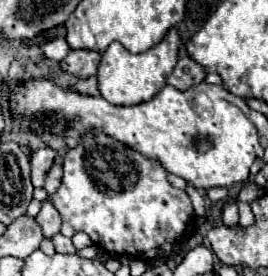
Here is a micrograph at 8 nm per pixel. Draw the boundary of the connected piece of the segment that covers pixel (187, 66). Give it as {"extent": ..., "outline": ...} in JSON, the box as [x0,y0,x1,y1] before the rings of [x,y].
{"extent":[166,57,206,89],"outline":[[[182,57],[178,63],[176,63],[176,67],[174,67],[174,71],[172,71],[172,75],[166,79],[170,85],[174,85],[176,89],[190,89],[190,87],[194,87],[194,85],[198,85],[198,83],[202,83],[206,79],[206,71],[204,71],[204,67],[202,65],[198,65],[196,61],[192,61],[192,57]]]}

